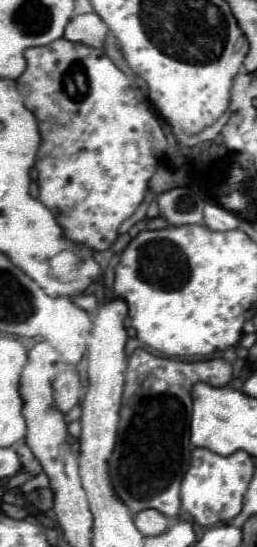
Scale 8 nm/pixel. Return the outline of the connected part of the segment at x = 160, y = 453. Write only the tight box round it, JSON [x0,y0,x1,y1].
[110,348,232,518]

